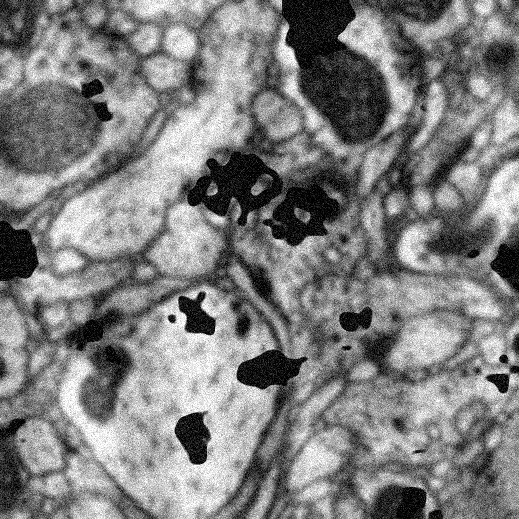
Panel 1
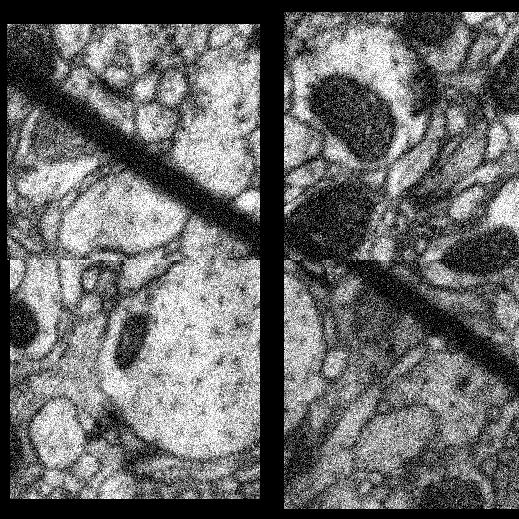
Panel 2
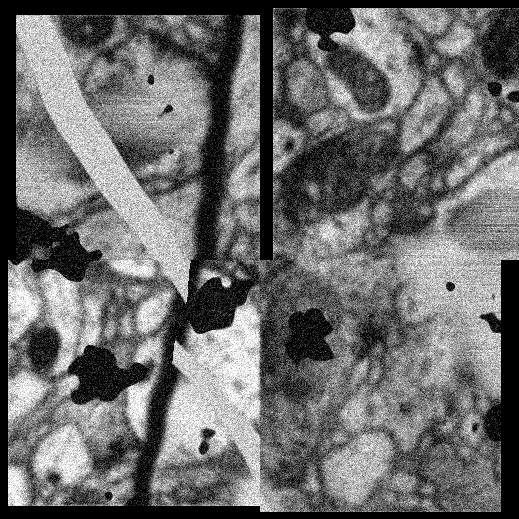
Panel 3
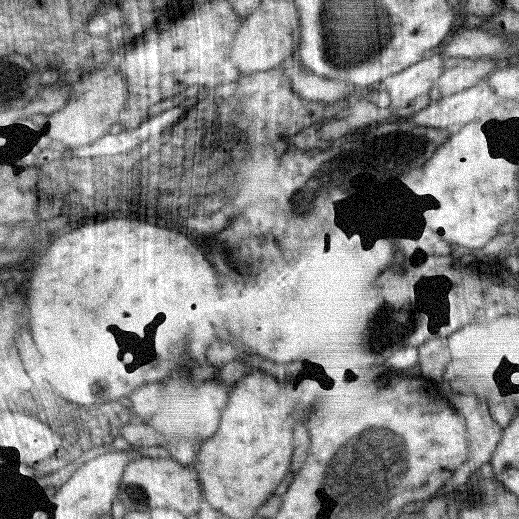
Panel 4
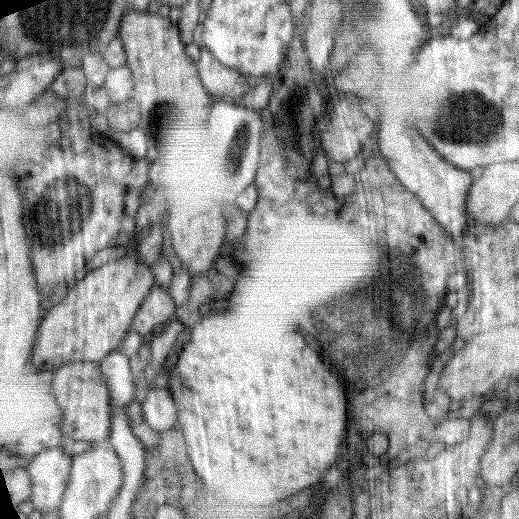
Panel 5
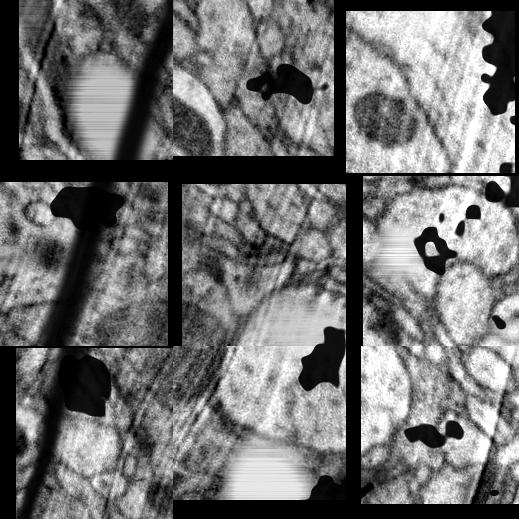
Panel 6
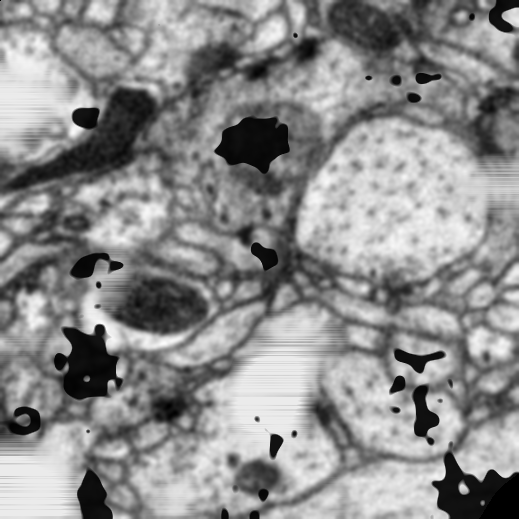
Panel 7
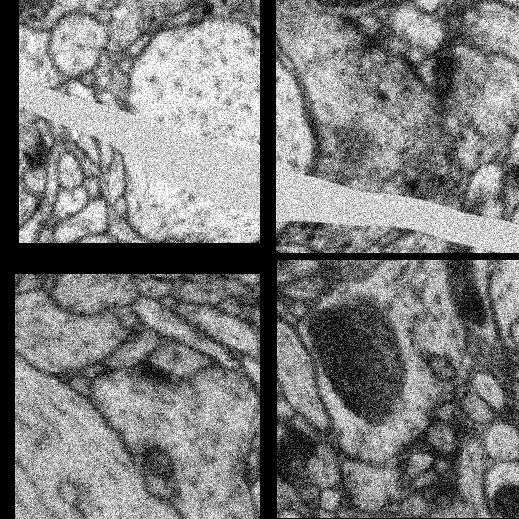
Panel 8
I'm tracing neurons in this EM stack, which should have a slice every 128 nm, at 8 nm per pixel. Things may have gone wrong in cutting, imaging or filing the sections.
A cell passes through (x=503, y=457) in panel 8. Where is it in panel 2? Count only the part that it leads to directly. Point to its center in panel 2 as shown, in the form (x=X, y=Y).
(x=402, y=177)

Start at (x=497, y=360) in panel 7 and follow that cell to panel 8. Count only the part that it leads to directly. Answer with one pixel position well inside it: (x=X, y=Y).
(x=67, y=202)

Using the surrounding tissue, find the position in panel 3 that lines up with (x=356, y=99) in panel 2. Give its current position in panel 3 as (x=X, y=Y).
(x=353, y=59)

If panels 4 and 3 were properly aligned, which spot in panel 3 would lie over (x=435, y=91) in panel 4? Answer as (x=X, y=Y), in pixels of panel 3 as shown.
(x=448, y=141)

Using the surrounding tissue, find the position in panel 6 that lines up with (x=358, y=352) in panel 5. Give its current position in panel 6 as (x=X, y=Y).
(x=191, y=357)

